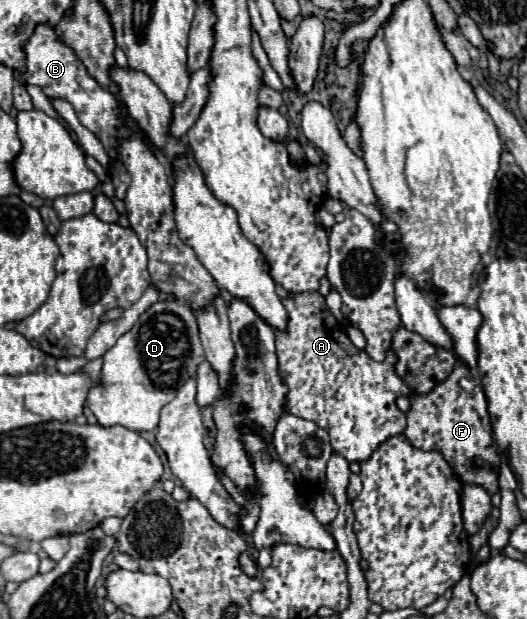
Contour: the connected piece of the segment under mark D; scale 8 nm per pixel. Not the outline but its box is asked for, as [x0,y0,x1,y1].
[86,300,204,432]

